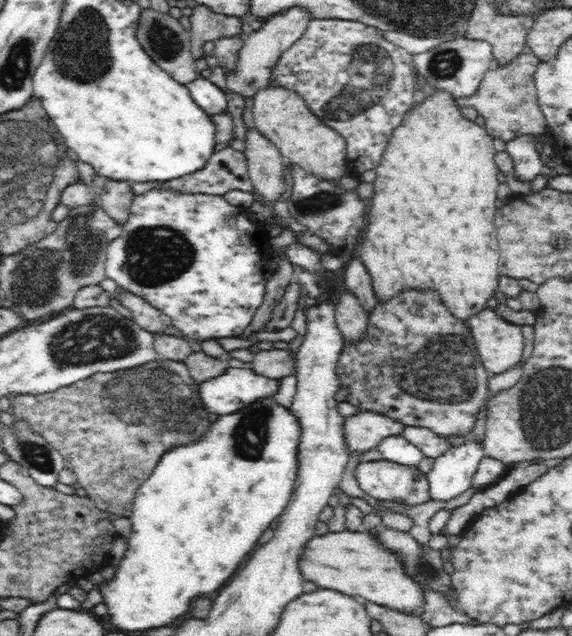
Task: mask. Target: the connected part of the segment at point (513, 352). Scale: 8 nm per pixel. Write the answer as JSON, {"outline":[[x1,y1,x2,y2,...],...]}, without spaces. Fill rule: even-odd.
{"outline":[[490,308,469,318,474,348,489,374,500,374,522,360,522,326,501,319]]}

